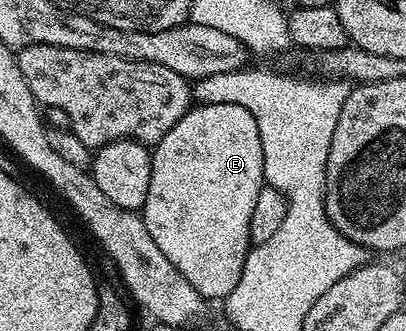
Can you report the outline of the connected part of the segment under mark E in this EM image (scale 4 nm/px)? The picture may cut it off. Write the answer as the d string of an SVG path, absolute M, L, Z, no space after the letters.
M236 103L199 104L197 107L191 107L180 119L180 123L176 123L176 127L172 127L172 131L168 131L168 135L164 135L164 139L160 139L158 144L153 146L152 156L154 158L152 183L148 183L148 199L140 211L142 222L148 227L148 235L152 235L152 239L156 239L156 247L160 247L160 251L164 251L164 255L168 255L172 267L176 267L176 271L180 271L180 275L184 275L184 279L188 279L188 283L192 283L192 287L203 299L210 299L210 297L226 298L232 291L232 287L236 287L236 283L240 283L246 255L252 248L250 244L252 211L256 207L256 195L260 195L260 191L264 187L262 175L264 155L262 154L262 140L260 139L260 131L256 127L256 119L252 119L250 112Z

